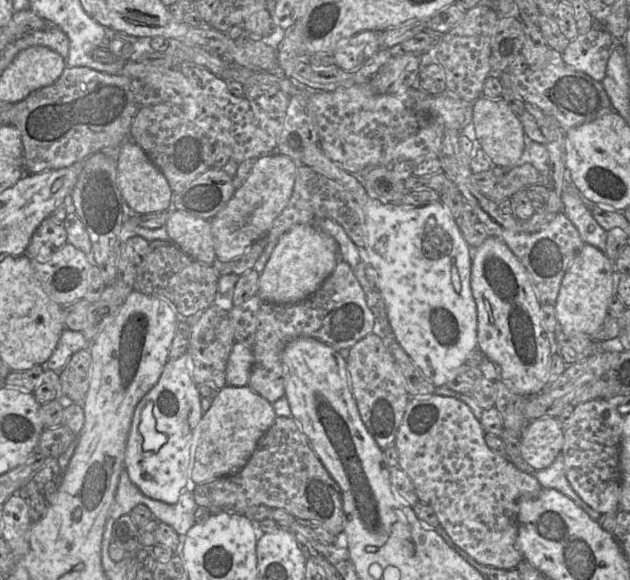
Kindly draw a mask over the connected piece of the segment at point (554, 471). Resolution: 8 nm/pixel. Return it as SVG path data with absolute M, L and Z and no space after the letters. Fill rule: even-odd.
M561 453L548 468L532 471L531 473L543 488L555 489L561 492L582 508L593 520L597 521L603 515L592 509L573 490L566 476L564 458Z

